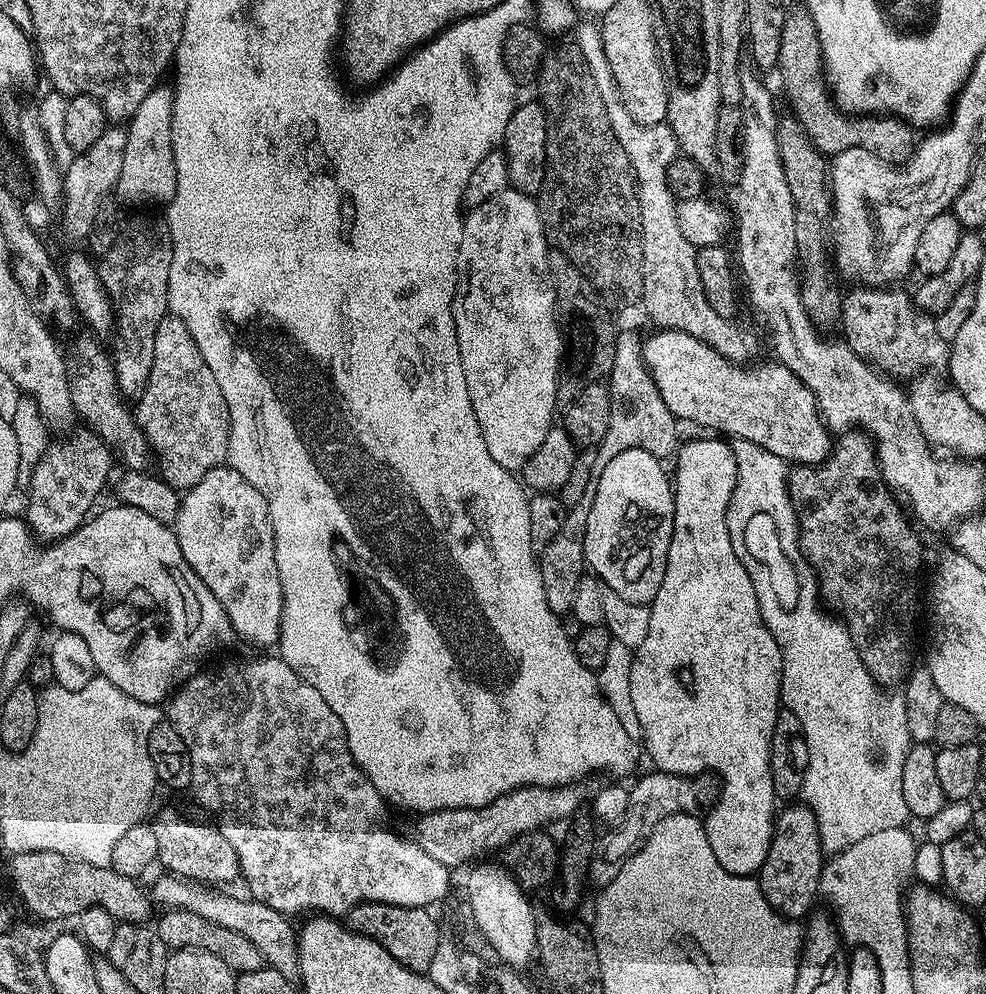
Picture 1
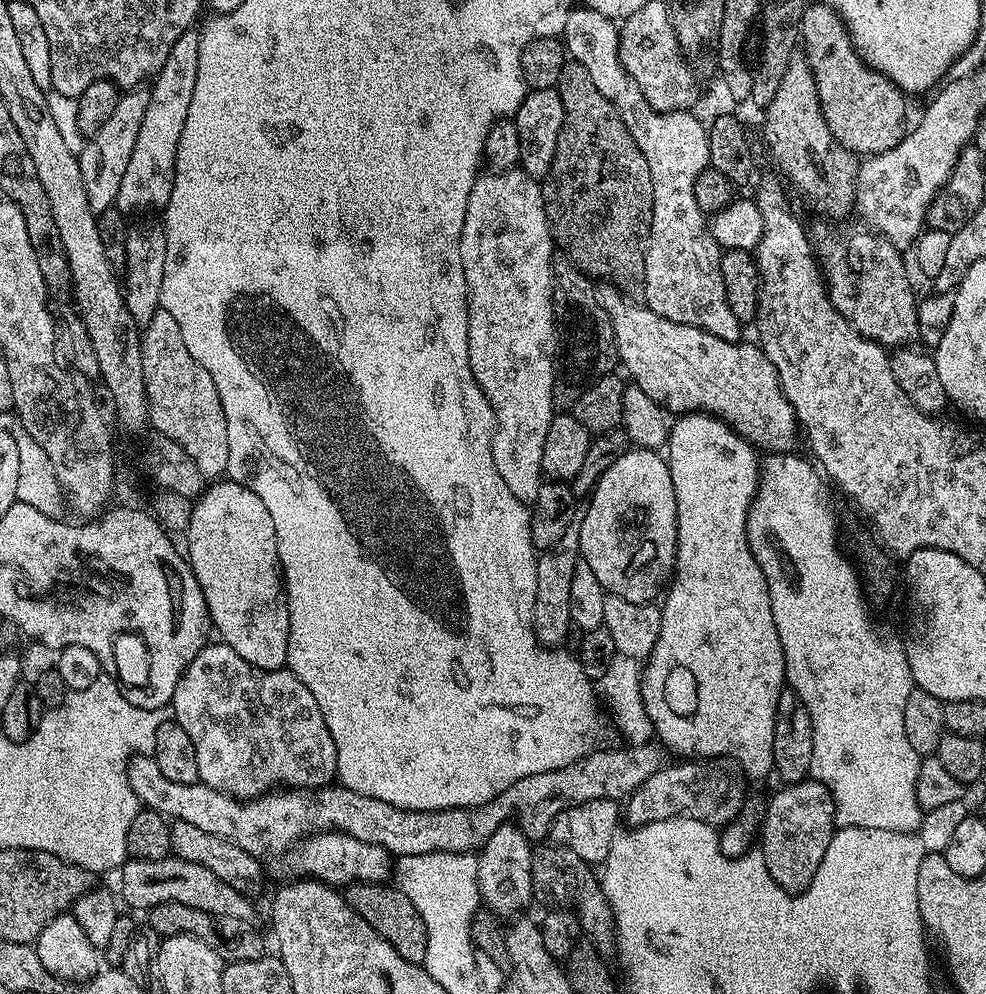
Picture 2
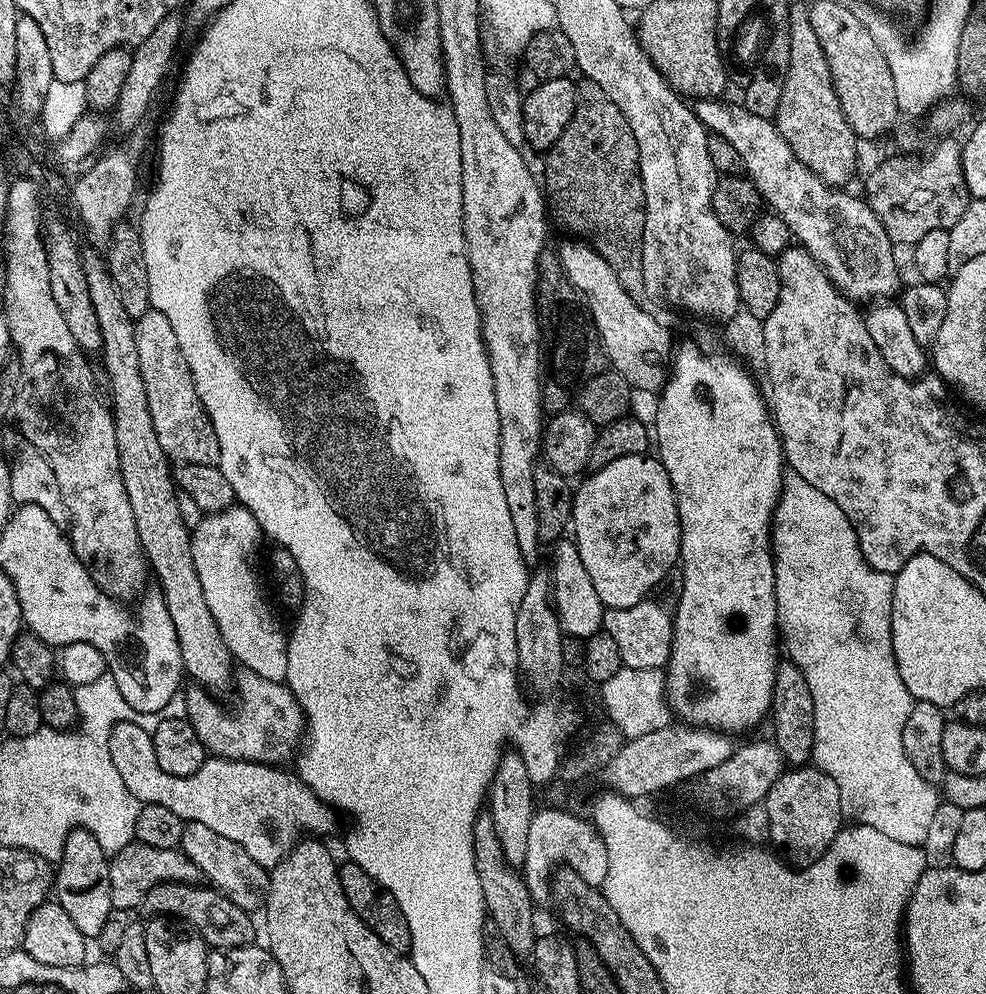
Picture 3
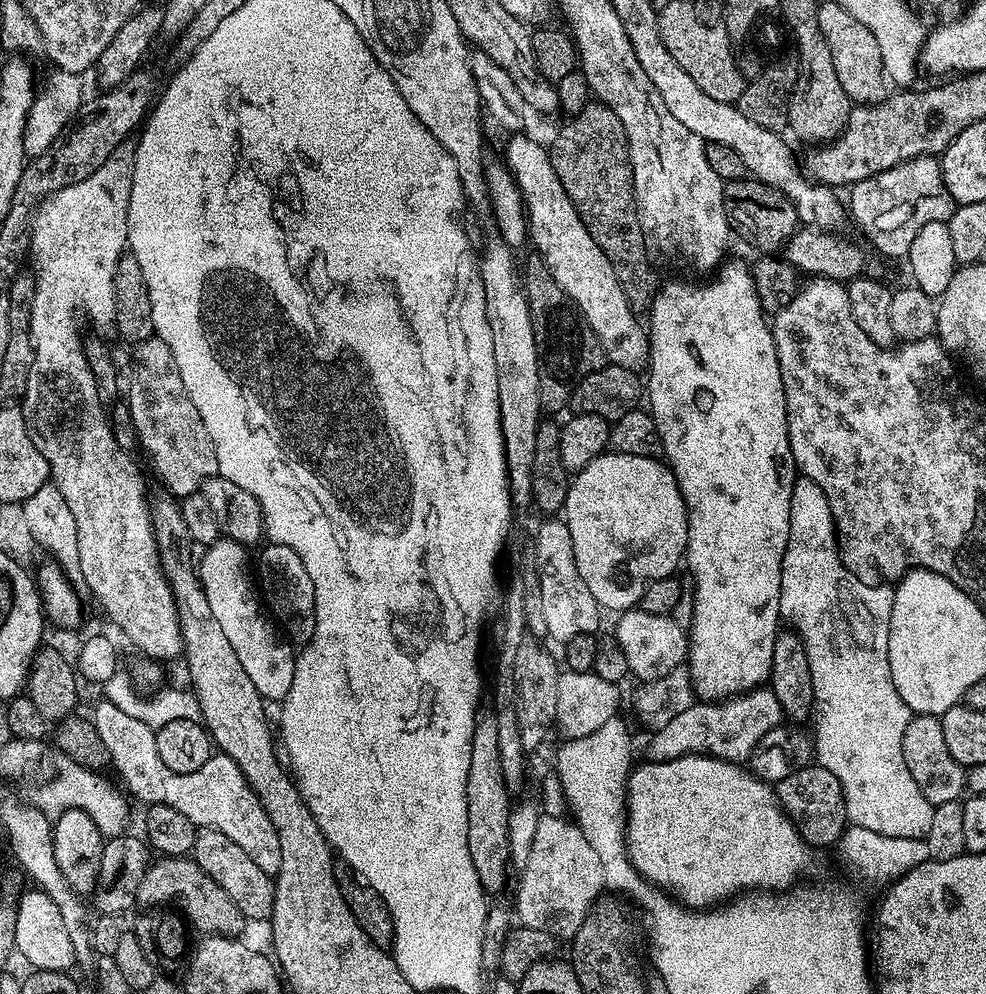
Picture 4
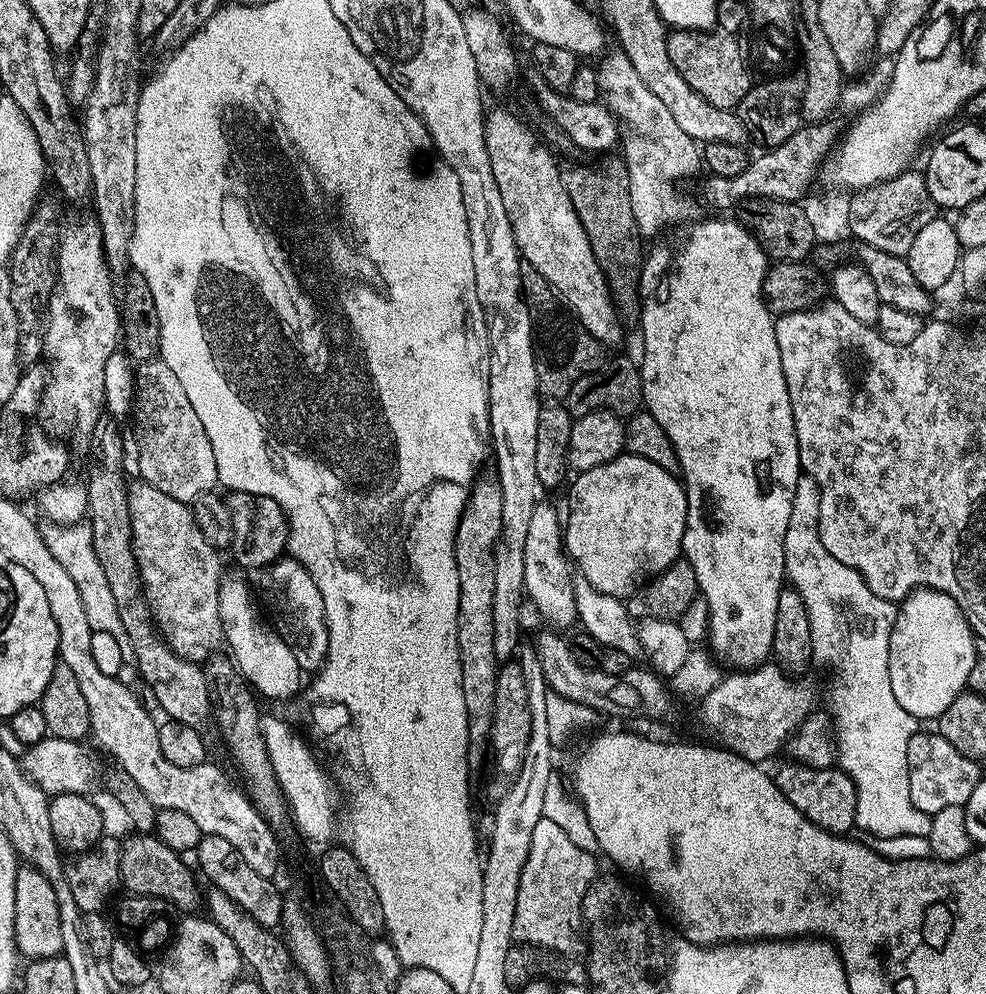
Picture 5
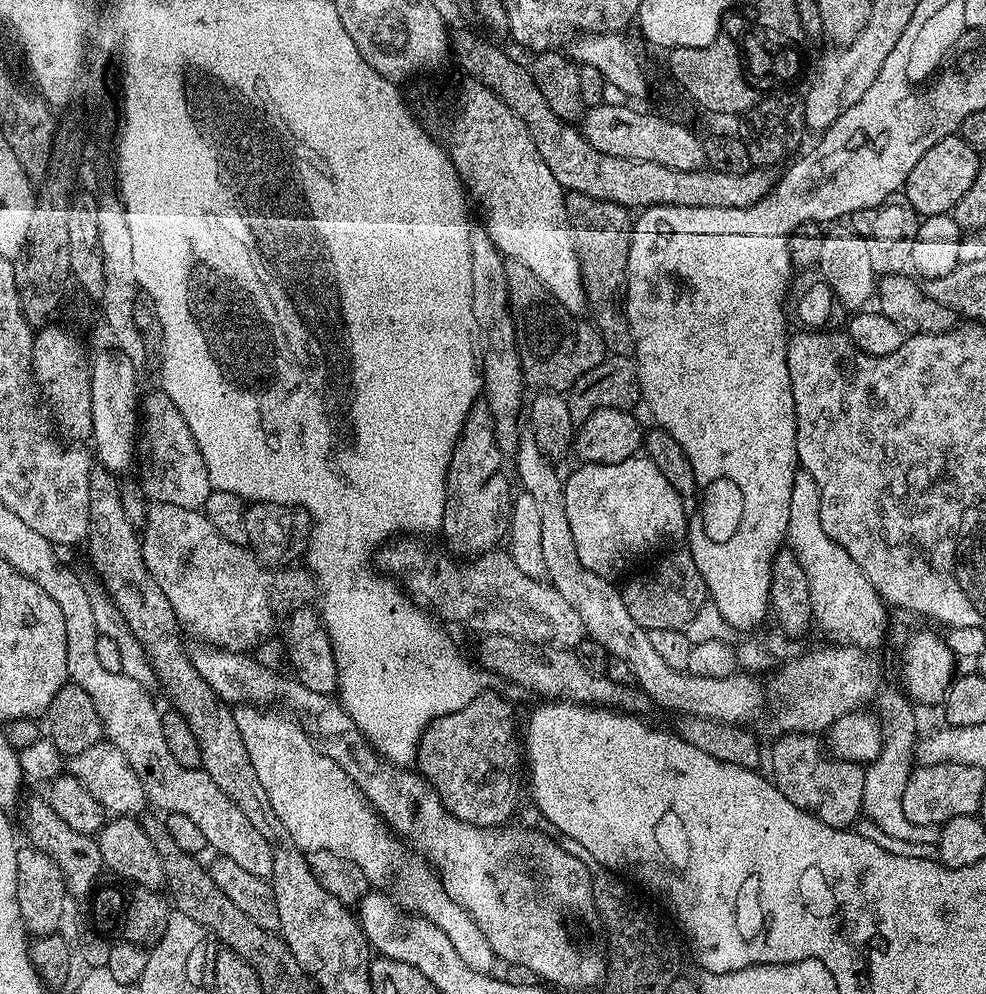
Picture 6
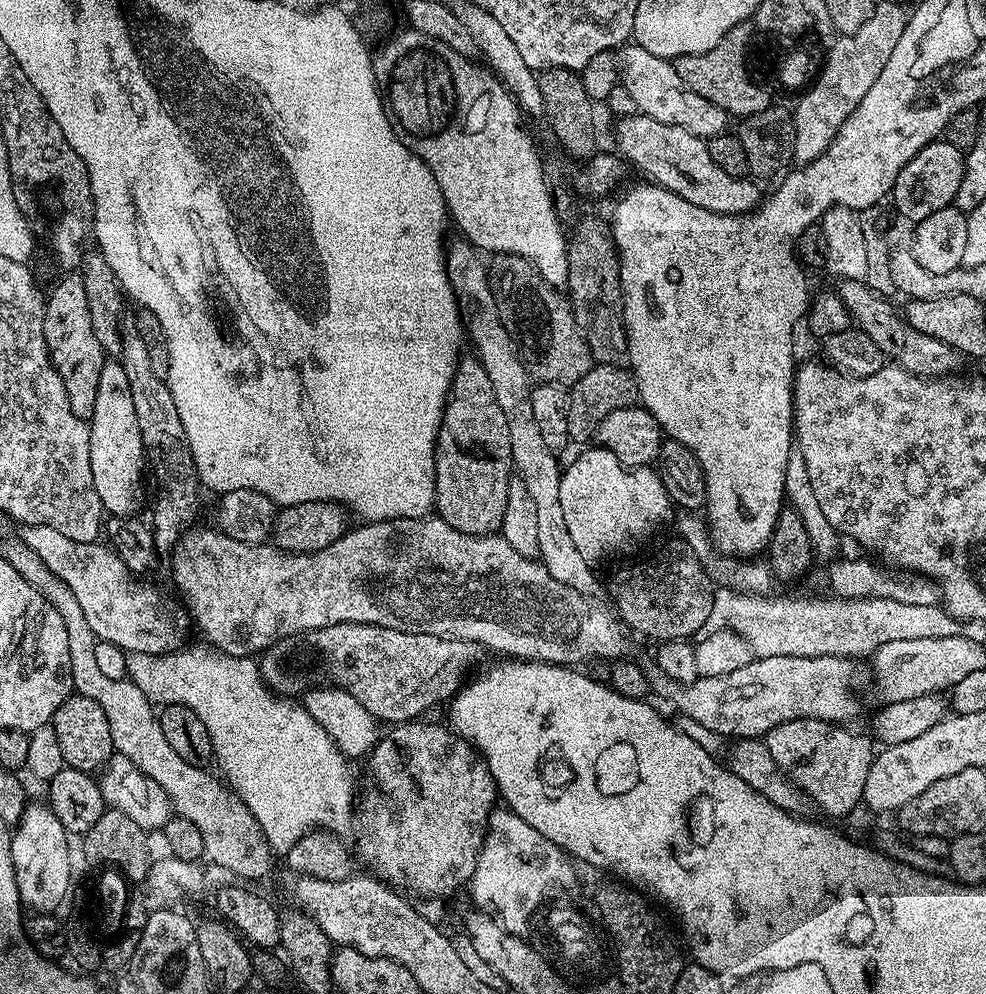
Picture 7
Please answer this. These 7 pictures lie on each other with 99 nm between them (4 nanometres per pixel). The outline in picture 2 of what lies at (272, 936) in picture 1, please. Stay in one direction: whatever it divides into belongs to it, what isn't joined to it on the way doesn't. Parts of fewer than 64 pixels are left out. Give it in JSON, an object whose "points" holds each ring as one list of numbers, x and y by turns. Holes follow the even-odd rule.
{"points":[[168,855,157,860,137,860,129,858,119,869,120,892,124,900,132,908,147,910,162,902,182,902,182,906,194,906,194,910,202,910,207,916,221,918,229,916,232,920,248,920,252,916,253,901,249,897,238,894,218,874,206,870,198,862,186,862,177,856]]}

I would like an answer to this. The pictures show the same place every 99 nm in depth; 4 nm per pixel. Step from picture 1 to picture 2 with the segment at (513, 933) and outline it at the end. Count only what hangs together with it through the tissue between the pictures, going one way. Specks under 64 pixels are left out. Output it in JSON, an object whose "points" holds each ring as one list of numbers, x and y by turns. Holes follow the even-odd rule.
{"points":[[509,822,498,826,494,834,485,840,479,849,480,861,476,864,476,888,479,899,487,911,497,917,515,917,529,903,533,903,532,894,532,854,534,851,533,841,528,839,519,826]]}

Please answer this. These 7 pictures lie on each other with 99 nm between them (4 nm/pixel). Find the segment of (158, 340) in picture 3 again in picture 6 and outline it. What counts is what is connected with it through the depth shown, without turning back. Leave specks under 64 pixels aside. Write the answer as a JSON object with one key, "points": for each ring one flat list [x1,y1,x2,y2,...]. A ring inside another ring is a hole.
{"points":[[155,390,142,400,142,431,138,436,138,475,147,499,152,504,169,504,183,508,203,509,204,503,213,492,210,474,206,474,206,462,202,462,202,450,198,450,198,442,194,434,190,434,190,426,186,426,186,418,174,406,172,399,163,390]]}

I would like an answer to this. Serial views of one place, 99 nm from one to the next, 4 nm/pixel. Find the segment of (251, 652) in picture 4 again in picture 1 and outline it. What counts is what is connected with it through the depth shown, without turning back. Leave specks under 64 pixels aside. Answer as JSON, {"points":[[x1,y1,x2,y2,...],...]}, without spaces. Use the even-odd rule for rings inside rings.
{"points":[[234,467,211,468,194,487,187,489,181,495,180,509,176,515,174,531,178,538,178,546,182,546,182,558,186,558,186,562,190,562,194,574,198,574,198,578,202,578,202,582,206,582,206,586,214,594,214,598,218,598,218,602,222,602,237,637,241,641,243,639,249,640,250,643,257,644,260,648,266,647,267,644,275,645,280,638,280,619,282,618,280,579,278,578,278,566,274,562,274,538,272,537,272,523,268,517,268,503,260,491,254,486,250,486,250,482,246,482,246,478,242,478,242,474,238,474,238,470]]}

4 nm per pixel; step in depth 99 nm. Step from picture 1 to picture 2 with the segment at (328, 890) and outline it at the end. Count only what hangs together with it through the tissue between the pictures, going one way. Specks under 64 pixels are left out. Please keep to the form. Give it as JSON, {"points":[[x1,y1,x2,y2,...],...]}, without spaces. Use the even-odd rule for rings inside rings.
{"points":[[209,642,180,676,171,702,176,723,190,734,194,758,198,758,199,783,214,790,251,800,265,792,298,788,315,790,333,783,336,774,336,747,314,694,287,667,262,670,238,658,223,642],[334,831,318,832,299,841,283,853,283,860,289,877,321,880,333,886,347,886,360,880,379,884,389,879,394,868,393,857,382,846,358,842,358,838]]}

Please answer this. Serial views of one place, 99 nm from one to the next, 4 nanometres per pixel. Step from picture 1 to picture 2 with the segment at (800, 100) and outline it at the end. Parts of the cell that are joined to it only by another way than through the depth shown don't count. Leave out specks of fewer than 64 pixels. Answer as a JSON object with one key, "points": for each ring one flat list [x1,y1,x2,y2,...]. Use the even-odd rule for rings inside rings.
{"points":[[827,2,809,3,800,19,802,51,814,76,818,102,830,126,830,134,857,157,877,156,898,146,906,135,905,93,891,84,881,72,864,63,856,53,848,28]]}

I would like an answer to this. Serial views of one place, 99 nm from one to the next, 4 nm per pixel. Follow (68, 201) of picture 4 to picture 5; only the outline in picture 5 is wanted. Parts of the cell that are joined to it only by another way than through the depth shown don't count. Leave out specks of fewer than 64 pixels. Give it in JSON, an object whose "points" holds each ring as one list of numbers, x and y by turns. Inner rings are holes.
{"points":[[89,218,69,228,67,225,63,229,60,250,56,254,56,289,48,299,48,315,44,326,44,356,49,360,49,364,46,364,48,385,40,396,38,423,49,436,69,445,87,445,95,422,105,411,106,358,117,351,121,339,121,309,118,307,117,289,116,292,112,289,112,280,114,276,104,260,104,243,96,220],[133,479,127,487,133,554,152,619,174,654,203,665,225,639,218,602,220,581,226,576,221,553,202,534,185,501,162,494,142,479]]}

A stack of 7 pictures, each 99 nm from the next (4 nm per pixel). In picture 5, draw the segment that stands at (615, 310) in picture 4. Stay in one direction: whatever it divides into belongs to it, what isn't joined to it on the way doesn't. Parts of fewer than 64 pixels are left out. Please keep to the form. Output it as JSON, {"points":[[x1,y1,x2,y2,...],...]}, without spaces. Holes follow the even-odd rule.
{"points":[[496,108,493,112,491,109,487,113,484,121,484,133,486,134,486,146,490,150,490,166,494,169,494,178,498,182,498,190,502,193,502,203,506,205,506,214,510,218,510,226,514,230,514,242,518,246,523,263,534,266,534,270,538,270,538,274,542,274,542,278,546,278,546,282,552,284,552,287,560,293,560,299,564,301,572,315,579,320,582,326,586,326,586,330,590,330,590,334,594,334,594,338,598,338,601,344,611,346,611,344,618,343,623,338,626,328,620,319,620,315,616,312,616,307,612,301,612,294,608,291,608,279,604,277,604,271,600,268,598,258,594,258,594,250,590,246,590,238,586,234,586,230,574,210,574,202,570,202,570,194,566,194,561,165,556,165,556,160,552,157,551,150,532,133,531,126,526,121,519,120,514,113,507,112,504,108]]}

